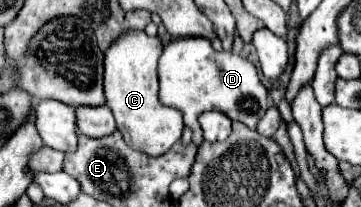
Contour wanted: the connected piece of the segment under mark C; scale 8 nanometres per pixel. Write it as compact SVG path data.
M128 29L128 31L120 33L104 53L104 99L106 99L106 105L112 109L116 127L124 135L124 141L132 149L148 153L152 157L166 153L180 139L182 127L184 127L180 111L160 105L160 101L158 101L158 71L156 71L156 67L158 67L160 53L162 53L162 41L158 37L148 37L144 31L138 31L138 29Z

